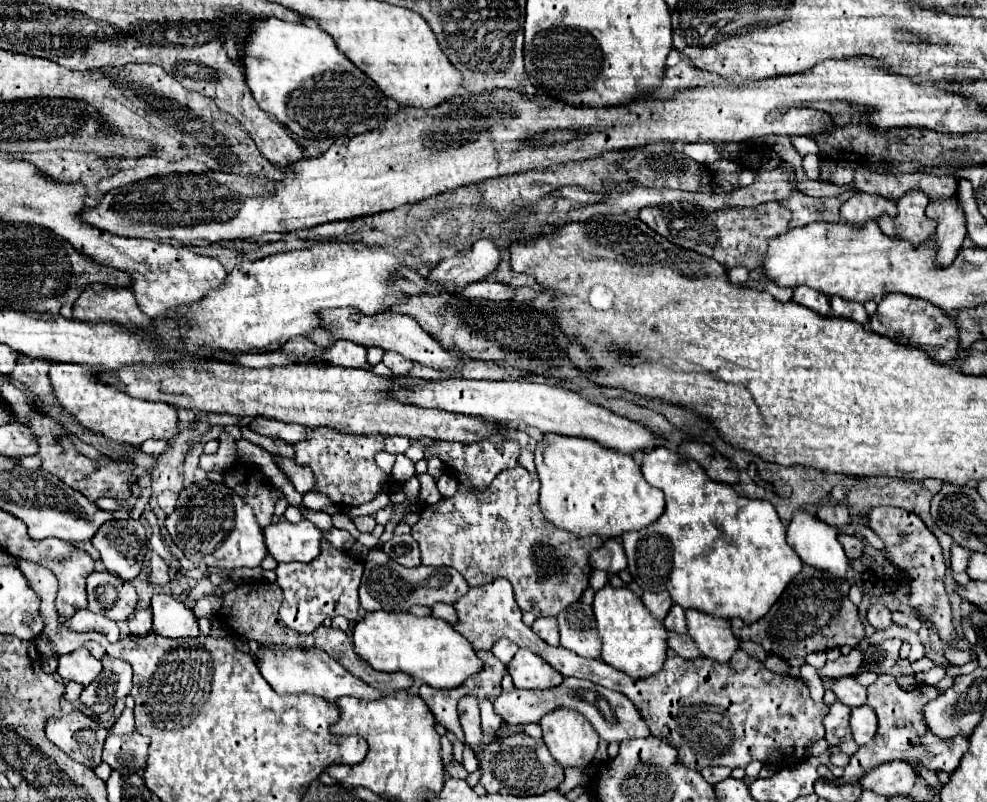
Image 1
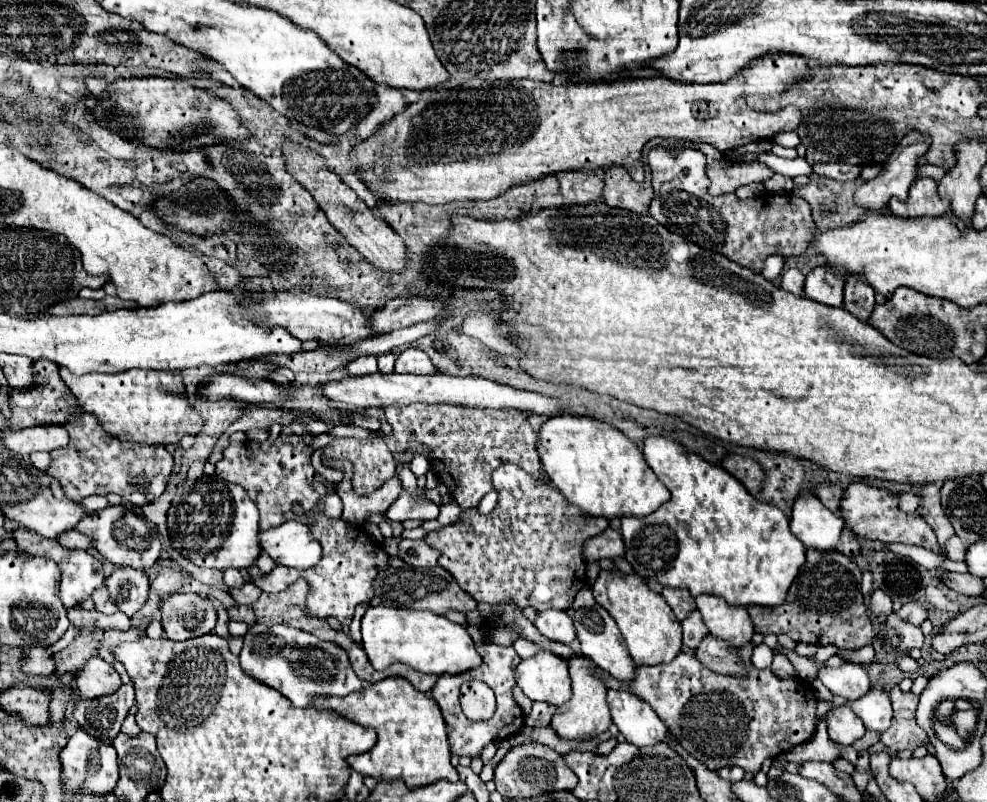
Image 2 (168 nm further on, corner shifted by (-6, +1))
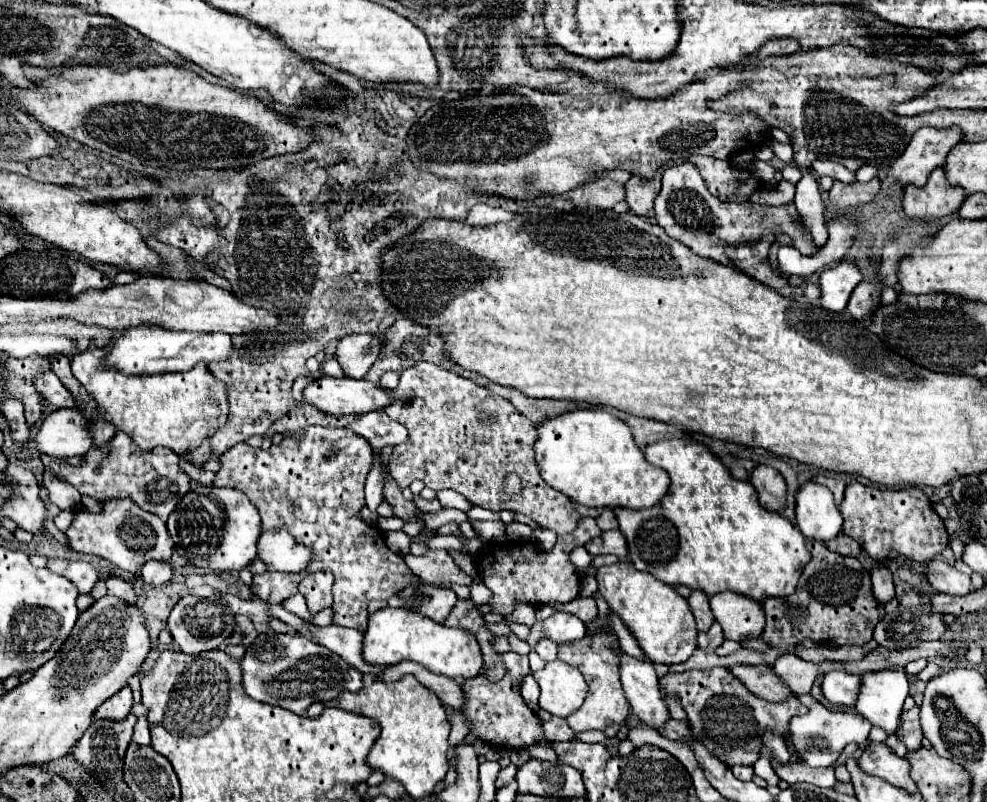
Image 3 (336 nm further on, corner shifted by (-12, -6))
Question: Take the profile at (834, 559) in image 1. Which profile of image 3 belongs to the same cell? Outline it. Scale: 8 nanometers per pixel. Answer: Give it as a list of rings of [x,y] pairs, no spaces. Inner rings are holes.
[[[808,482],[800,488],[796,498],[796,520],[804,538],[828,542],[842,532],[842,516],[828,488]]]

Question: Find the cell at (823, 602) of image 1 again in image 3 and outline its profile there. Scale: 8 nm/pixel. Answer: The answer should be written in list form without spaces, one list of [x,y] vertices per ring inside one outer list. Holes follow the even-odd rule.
[[[808,542],[808,550],[812,554],[812,560],[806,564],[796,592],[784,600],[768,598],[762,602],[766,612],[766,628],[760,638],[772,648],[792,648],[806,638],[814,640],[820,646],[864,646],[872,640],[874,626],[880,620],[880,610],[876,598],[872,596],[870,572],[858,562],[858,558],[840,556],[828,550],[822,542]]]

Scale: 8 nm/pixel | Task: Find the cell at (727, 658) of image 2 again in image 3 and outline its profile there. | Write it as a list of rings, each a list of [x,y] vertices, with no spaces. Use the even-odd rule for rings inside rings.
[[[736,664],[728,668],[752,694],[770,702],[782,702],[792,692],[778,680],[770,666],[750,666],[750,664]]]

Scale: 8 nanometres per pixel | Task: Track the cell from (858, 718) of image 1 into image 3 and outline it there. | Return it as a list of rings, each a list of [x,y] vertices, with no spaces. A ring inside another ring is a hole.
[[[868,672],[862,676],[862,690],[854,708],[872,726],[894,734],[906,696],[906,672]]]

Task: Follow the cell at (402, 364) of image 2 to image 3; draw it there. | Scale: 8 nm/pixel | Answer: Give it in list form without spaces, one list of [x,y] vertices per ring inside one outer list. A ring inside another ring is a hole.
[[[416,362],[404,370],[396,392],[400,396],[412,396],[408,404],[392,404],[384,410],[408,430],[408,440],[394,448],[388,466],[402,490],[412,480],[422,480],[434,492],[444,488],[456,490],[472,506],[494,512],[522,512],[538,522],[540,528],[554,530],[556,534],[568,534],[576,528],[582,516],[574,510],[574,502],[548,486],[540,476],[538,462],[534,460],[536,426],[508,400],[432,362]],[[508,472],[516,472],[522,478],[524,490],[520,496],[504,496],[502,480]]]

